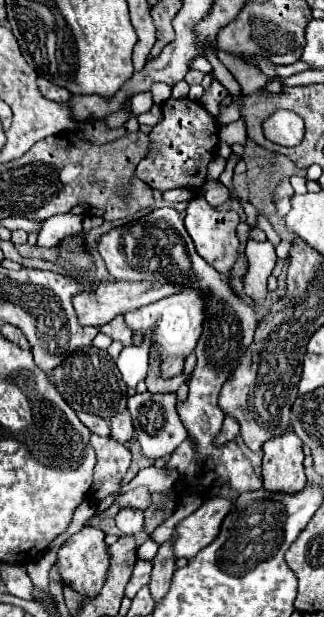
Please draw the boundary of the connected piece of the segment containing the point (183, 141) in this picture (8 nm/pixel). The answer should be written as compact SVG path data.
M170 98L164 102L164 106L172 106L172 112L164 110L162 120L152 128L148 154L140 160L136 176L162 192L180 186L196 190L206 182L206 166L214 156L214 148L218 146L218 128L214 116L210 116L200 102L188 98Z

